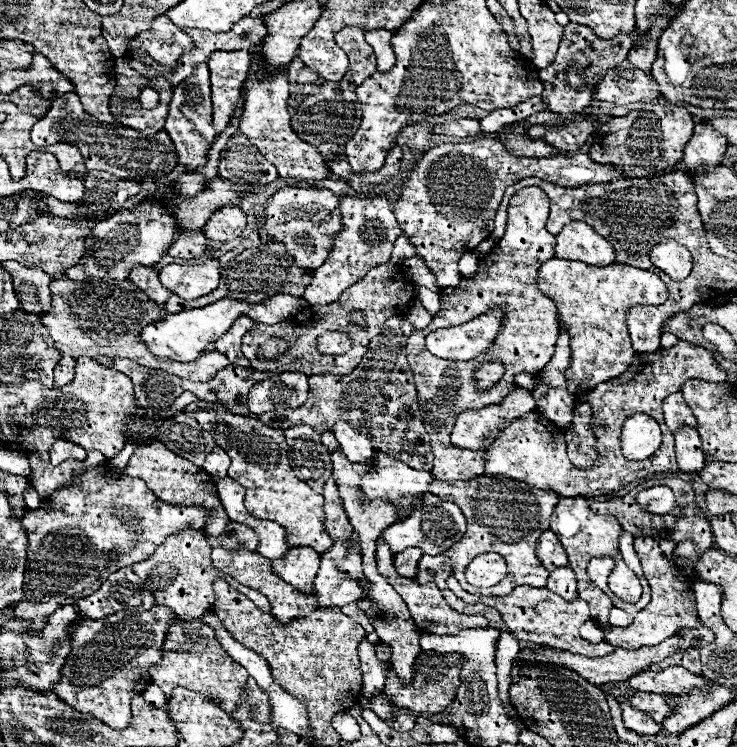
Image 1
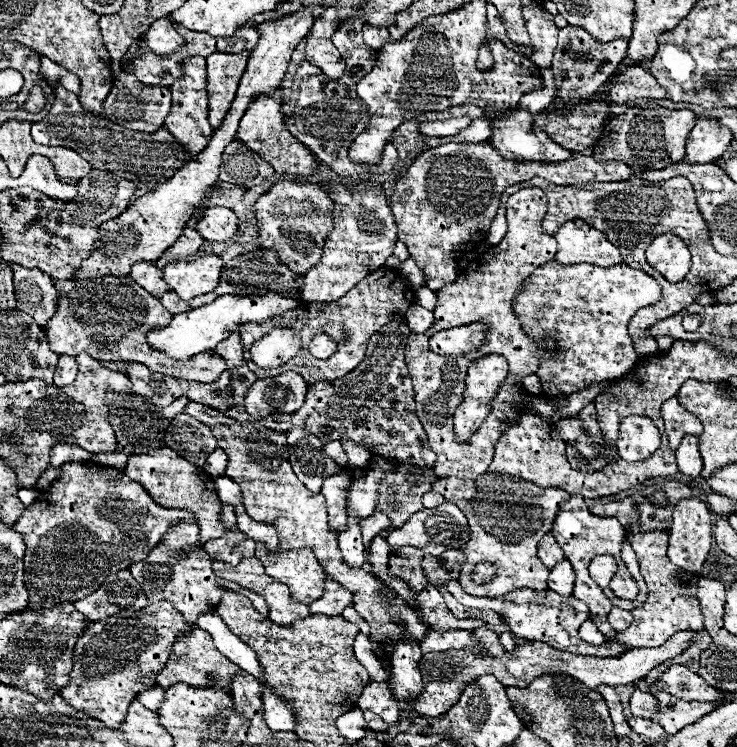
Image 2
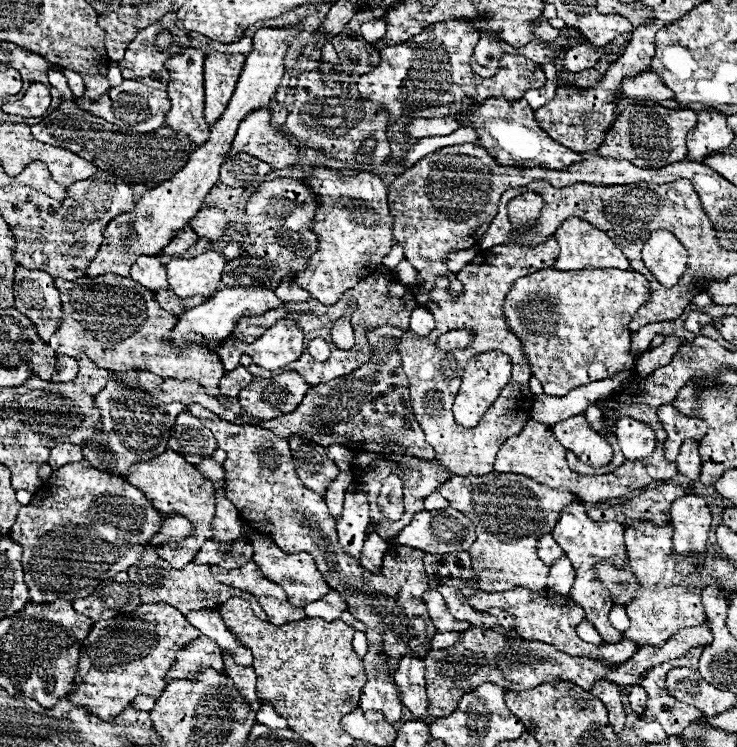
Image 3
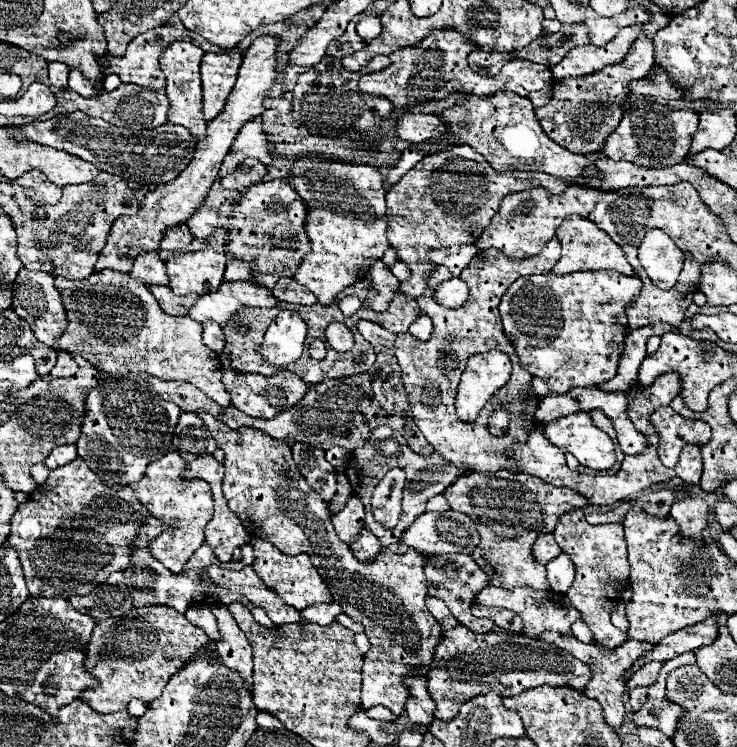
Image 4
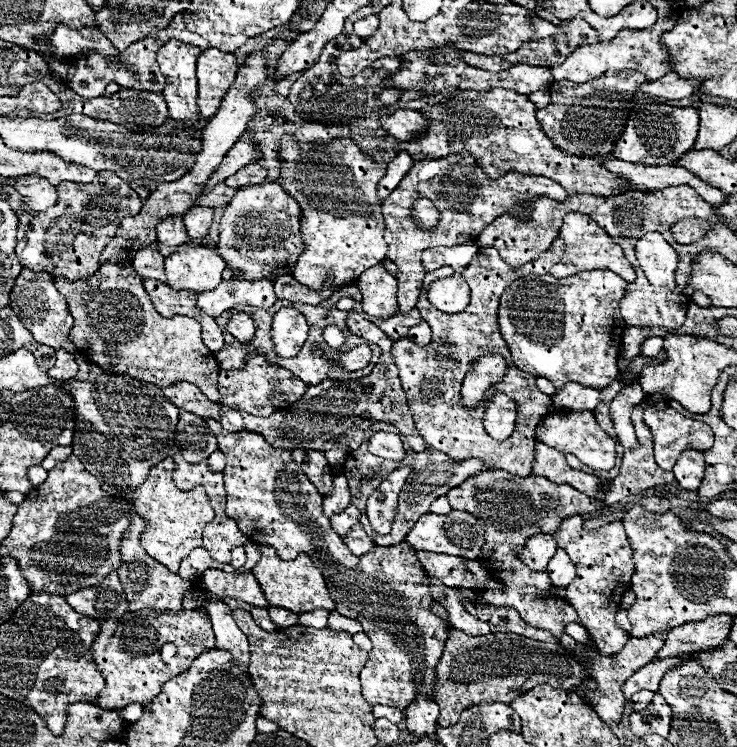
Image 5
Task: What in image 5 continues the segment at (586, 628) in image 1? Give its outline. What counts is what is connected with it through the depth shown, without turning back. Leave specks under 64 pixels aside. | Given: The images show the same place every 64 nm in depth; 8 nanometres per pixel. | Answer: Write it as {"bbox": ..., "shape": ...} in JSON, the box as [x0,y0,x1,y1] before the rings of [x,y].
{"bbox":[564,622,588,642],"shape":[[[576,622],[566,624],[566,626],[564,626],[564,632],[566,632],[570,638],[574,638],[576,642],[586,640],[586,636],[588,636],[588,632],[584,630],[584,626],[580,626],[580,624],[576,624]]]}

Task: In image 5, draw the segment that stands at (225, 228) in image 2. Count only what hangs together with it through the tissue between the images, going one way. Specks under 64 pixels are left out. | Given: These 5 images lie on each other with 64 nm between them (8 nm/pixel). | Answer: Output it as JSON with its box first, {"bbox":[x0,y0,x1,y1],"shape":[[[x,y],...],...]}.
{"bbox":[182,206,212,240],"shape":[[[196,206],[196,208],[190,208],[184,216],[182,216],[182,222],[186,226],[186,232],[188,236],[194,240],[194,238],[202,238],[208,234],[210,230],[210,224],[212,224],[212,208],[206,208],[206,206]]]}

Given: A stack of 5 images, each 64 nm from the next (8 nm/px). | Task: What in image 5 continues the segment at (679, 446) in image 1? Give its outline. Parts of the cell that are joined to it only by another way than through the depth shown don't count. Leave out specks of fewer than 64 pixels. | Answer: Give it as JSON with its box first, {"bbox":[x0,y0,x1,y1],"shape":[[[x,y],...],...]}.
{"bbox":[672,450,704,492],"shape":[[[698,450],[682,452],[682,456],[678,458],[672,472],[682,490],[686,490],[686,492],[698,490],[700,482],[704,478],[704,454]]]}

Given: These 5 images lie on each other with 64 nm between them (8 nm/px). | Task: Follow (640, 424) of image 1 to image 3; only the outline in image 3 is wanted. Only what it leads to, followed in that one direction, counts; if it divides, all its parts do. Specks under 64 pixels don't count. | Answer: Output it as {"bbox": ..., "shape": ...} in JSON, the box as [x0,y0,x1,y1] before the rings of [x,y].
{"bbox":[616,416,656,460],"shape":[[[630,416],[616,418],[616,438],[628,460],[650,456],[656,446],[655,432]]]}

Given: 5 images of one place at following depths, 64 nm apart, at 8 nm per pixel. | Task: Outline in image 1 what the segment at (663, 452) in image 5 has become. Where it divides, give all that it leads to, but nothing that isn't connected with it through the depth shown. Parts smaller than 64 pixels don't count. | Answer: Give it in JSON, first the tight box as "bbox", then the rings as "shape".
{"bbox":[662,394,698,434],"shape":[[[670,394],[664,404],[662,404],[662,412],[664,412],[664,424],[670,428],[672,434],[678,432],[680,426],[690,426],[690,428],[698,428],[698,422],[694,418],[694,414],[690,412],[688,404],[682,400],[682,394]]]}

